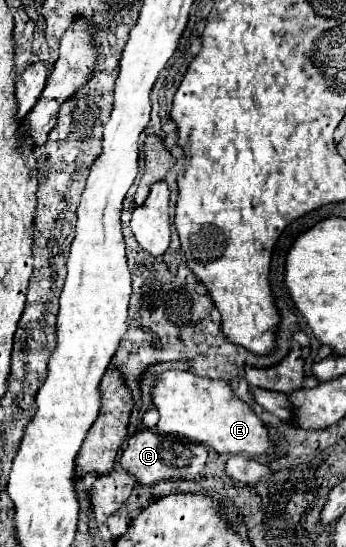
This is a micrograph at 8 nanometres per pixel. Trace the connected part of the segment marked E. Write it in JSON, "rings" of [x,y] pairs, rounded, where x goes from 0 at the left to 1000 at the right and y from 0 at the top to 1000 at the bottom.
{"rings":[[[474,678],[439,707],[439,737],[462,755],[462,770],[451,777],[462,792],[526,795],[653,832],[792,835],[803,828],[769,773],[723,748],[717,737],[688,729],[642,693],[601,693],[538,678]]]}

